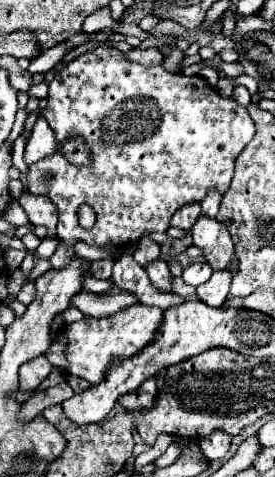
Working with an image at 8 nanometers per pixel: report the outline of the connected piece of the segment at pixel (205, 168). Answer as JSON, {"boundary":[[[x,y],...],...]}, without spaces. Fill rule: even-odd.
{"boundary":[[[98,46],[56,74],[48,84],[48,104],[42,116],[56,134],[56,152],[28,166],[28,190],[34,196],[46,194],[42,176],[50,174],[48,196],[58,208],[58,238],[68,246],[86,242],[90,246],[114,244],[122,248],[138,242],[146,232],[166,232],[178,208],[202,202],[212,188],[218,188],[222,196],[226,194],[234,162],[256,130],[246,108],[232,96],[222,96],[202,76],[186,76],[182,72],[168,72],[162,66],[136,64],[114,46]],[[70,138],[84,140],[92,158],[90,166],[74,166],[64,158],[60,148]],[[82,204],[90,204],[96,212],[96,224],[90,230],[78,224],[76,208]]]}

